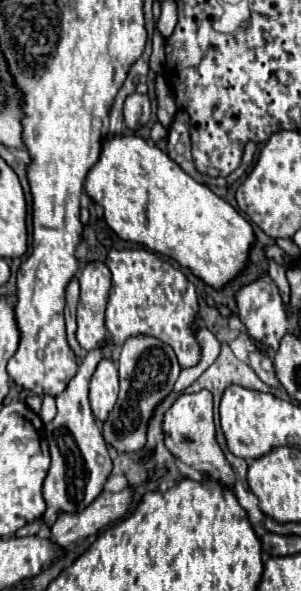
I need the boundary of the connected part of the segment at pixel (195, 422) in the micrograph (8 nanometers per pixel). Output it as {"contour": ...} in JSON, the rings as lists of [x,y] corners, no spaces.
{"contour":[[[200,390],[194,394],[178,394],[174,404],[166,410],[162,418],[162,434],[166,448],[184,464],[196,468],[202,474],[210,474],[214,480],[222,482],[224,486],[234,488],[234,472],[228,460],[224,458],[218,442],[216,442],[216,426],[214,426],[214,412],[212,412],[212,394],[208,390]]]}

